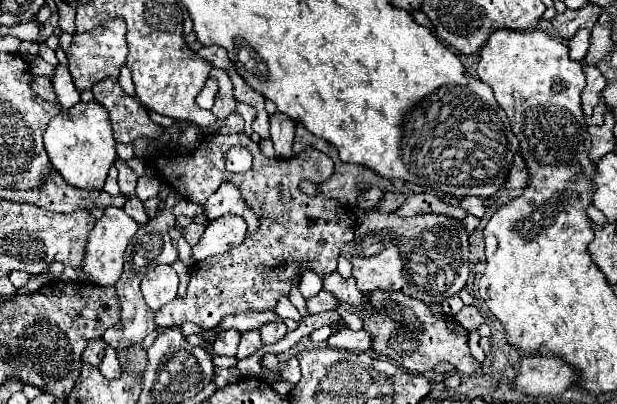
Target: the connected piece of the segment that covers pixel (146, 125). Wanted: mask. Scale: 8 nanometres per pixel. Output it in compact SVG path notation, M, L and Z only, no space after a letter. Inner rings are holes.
M107 77L105 81L95 83L91 91L95 101L107 107L117 143L133 145L133 141L139 137L153 141L165 133L165 129L149 117L147 109L135 97L123 91L117 77Z

